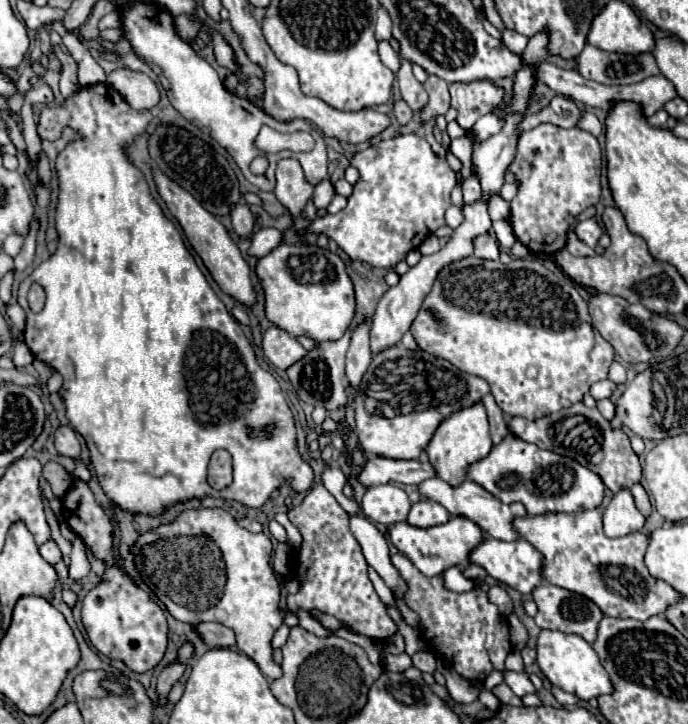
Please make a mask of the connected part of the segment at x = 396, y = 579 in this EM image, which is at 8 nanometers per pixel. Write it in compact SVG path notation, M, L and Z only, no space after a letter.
M359 512L349 516L349 528L361 546L361 554L365 556L367 566L371 566L383 578L397 600L403 600L407 594L407 584L389 560L389 544L383 532L379 532L377 526Z

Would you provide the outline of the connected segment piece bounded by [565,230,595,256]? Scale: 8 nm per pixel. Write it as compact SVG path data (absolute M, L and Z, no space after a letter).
M569 230L569 234L567 234L567 244L565 244L565 248L567 248L573 256L591 256L591 254L595 254L591 248L587 248L587 246L575 236L573 230Z

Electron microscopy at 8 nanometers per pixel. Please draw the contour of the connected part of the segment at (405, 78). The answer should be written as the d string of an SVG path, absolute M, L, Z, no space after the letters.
M401 56L401 68L397 72L397 82L399 82L399 90L401 90L401 98L417 112L427 104L427 92L423 88L421 82L415 80L413 72L411 72L411 62L405 60Z

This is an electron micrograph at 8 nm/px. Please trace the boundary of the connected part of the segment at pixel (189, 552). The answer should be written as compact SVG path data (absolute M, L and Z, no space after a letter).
M223 508L213 510L187 510L175 522L159 526L157 532L143 534L133 546L135 564L155 592L155 596L167 606L169 614L187 624L219 622L229 626L237 636L237 648L253 658L261 672L269 680L283 676L281 666L273 660L273 634L283 624L281 616L281 588L271 570L271 540L265 534L251 534L237 524L237 520Z

